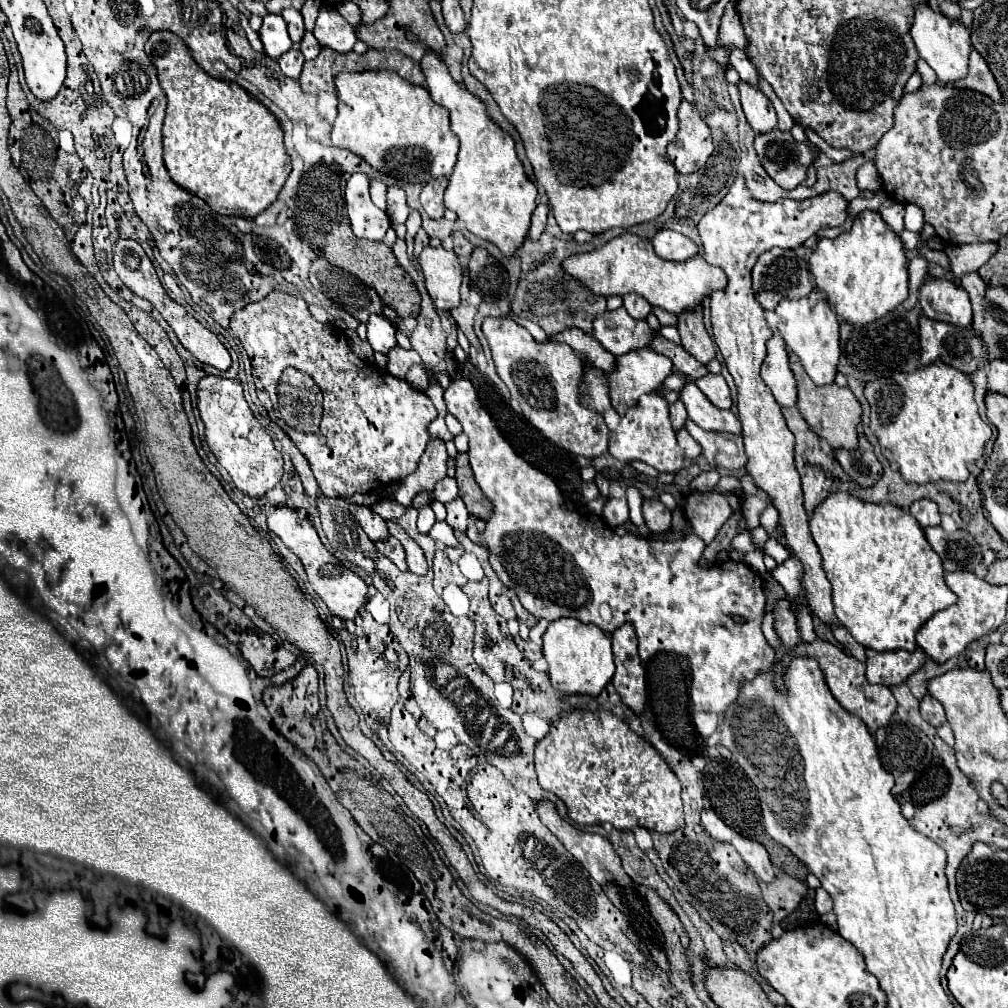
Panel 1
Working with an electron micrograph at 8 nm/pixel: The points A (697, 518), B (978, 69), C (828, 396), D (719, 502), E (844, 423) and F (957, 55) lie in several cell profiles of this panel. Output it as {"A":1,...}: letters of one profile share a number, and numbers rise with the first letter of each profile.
{"A":1,"B":2,"C":3,"D":1,"E":3,"F":4}

